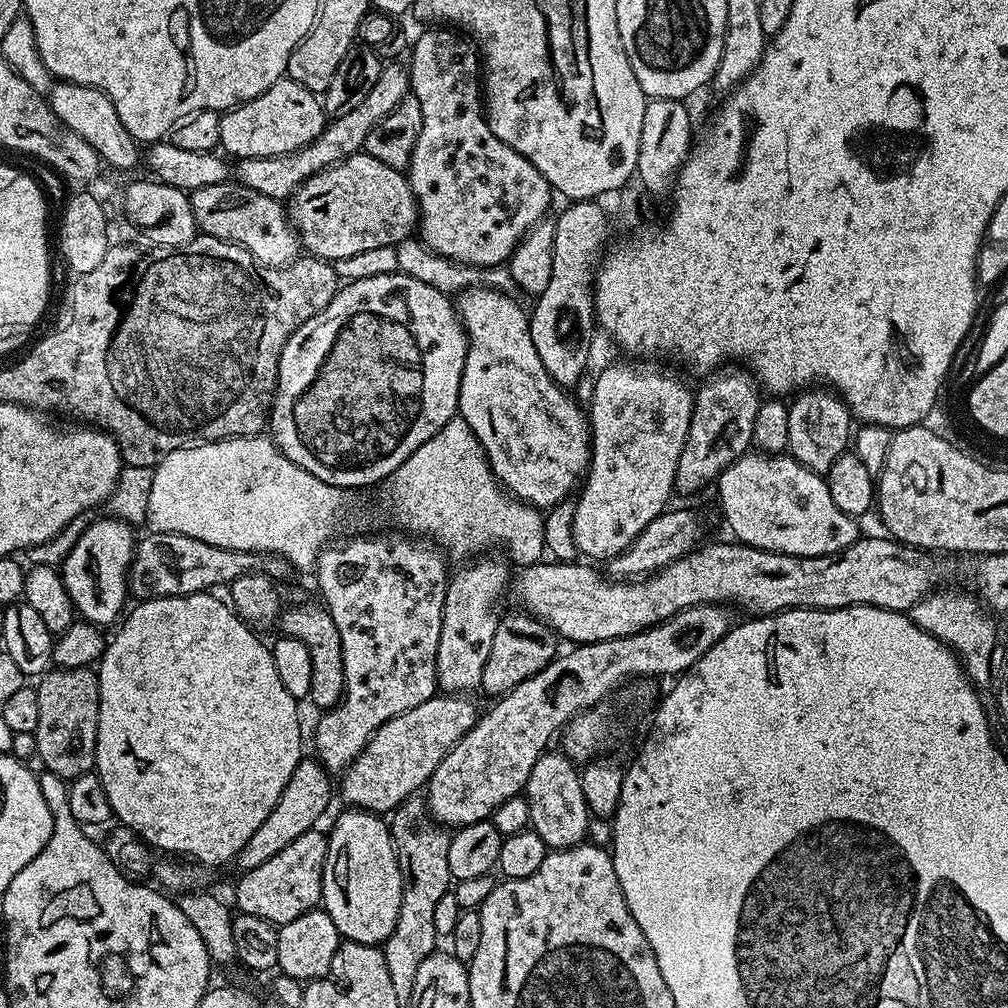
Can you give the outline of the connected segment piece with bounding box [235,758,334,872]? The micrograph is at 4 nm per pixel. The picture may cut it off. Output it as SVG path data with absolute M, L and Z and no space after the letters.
M302 758L295 767L294 773L290 776L290 781L286 784L286 789L282 792L278 802L275 803L274 810L266 816L266 821L258 826L253 837L243 846L242 850L235 858L235 863L239 865L241 871L248 871L257 866L262 866L263 862L278 854L284 846L299 835L311 831L320 816L325 812L330 796L334 788L330 786L330 774L324 765L314 758Z

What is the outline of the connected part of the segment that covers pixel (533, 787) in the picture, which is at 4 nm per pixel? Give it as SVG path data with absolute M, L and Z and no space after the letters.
M544 751L534 762L530 778L526 782L523 795L528 798L531 831L537 832L550 850L573 848L589 839L588 821L590 813L586 798L582 798L582 782L573 757L563 751Z

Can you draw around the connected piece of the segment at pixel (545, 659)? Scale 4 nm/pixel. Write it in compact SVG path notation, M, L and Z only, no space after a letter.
M516 610L513 616L505 615L498 630L494 630L494 642L490 646L490 658L486 658L486 670L482 670L480 688L488 691L492 698L499 698L505 692L513 692L526 678L538 674L551 660L556 659L558 637L542 620Z

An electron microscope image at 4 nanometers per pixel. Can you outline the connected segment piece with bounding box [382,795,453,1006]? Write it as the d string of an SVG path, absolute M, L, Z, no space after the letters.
M419 795L411 796L408 800L403 800L397 806L395 812L390 816L390 827L392 829L392 848L398 858L398 866L404 881L402 882L402 906L398 910L398 922L394 930L388 935L387 940L382 945L382 951L385 956L385 964L390 972L391 983L394 985L395 993L398 996L398 1002L401 1006L407 1005L412 987L414 986L414 974L418 974L418 966L426 962L426 958L431 956L438 948L438 937L434 930L434 906L450 890L453 883L450 874L450 832L443 824L439 824L431 812L428 811L428 805Z

